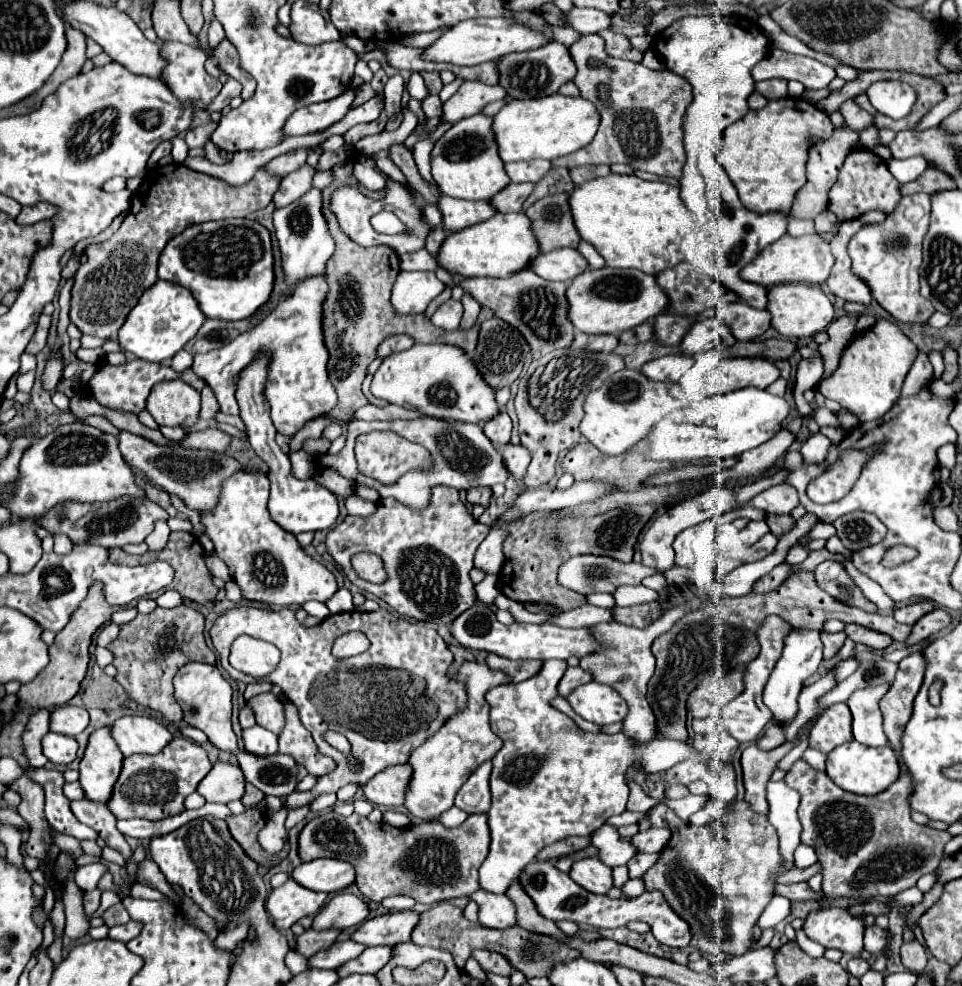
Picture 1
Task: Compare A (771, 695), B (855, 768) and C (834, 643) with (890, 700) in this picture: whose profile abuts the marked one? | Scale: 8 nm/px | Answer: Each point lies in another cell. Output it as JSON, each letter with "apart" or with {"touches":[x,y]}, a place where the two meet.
{"A":"apart","B":{"touches":[893,749]},"C":"apart"}

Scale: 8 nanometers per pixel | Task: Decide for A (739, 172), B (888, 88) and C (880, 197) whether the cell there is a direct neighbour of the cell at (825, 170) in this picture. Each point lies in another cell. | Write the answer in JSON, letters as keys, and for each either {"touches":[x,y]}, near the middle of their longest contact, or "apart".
{"A":{"touches":[804,183]},"B":"apart","C":{"touches":[836,177]}}

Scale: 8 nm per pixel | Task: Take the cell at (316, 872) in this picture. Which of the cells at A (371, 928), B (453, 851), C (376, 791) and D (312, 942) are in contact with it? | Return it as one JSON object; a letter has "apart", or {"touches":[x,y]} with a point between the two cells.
{"A":"apart","B":{"touches":[337,859]},"C":"apart","D":"apart"}

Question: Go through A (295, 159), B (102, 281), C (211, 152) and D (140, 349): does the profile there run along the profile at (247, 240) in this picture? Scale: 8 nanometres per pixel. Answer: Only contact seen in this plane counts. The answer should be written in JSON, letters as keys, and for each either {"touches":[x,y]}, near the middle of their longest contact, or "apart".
{"A":"apart","B":{"touches":[189,226]},"C":"apart","D":{"touches":[188,290]}}

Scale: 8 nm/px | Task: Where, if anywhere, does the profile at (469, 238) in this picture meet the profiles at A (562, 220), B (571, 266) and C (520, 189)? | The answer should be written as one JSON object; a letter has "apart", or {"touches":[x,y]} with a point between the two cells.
{"A":{"touches":[532,231]},"B":{"touches":[532,259]},"C":{"touches":[510,213]}}

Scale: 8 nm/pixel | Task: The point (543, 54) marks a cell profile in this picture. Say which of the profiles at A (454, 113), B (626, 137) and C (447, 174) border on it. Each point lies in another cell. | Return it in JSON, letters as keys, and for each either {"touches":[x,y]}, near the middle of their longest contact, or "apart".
{"A":{"touches":[503,87]},"B":{"touches":[574,64]},"C":"apart"}

